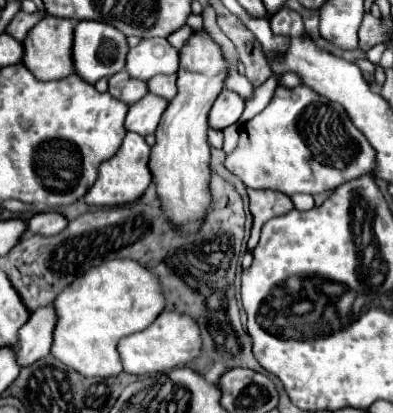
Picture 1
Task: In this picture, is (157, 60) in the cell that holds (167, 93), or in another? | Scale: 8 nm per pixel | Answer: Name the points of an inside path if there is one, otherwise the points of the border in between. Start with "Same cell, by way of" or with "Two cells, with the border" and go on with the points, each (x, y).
Two cells, with the border (147, 82), (151, 78), (154, 78), (155, 74), (176, 74)

